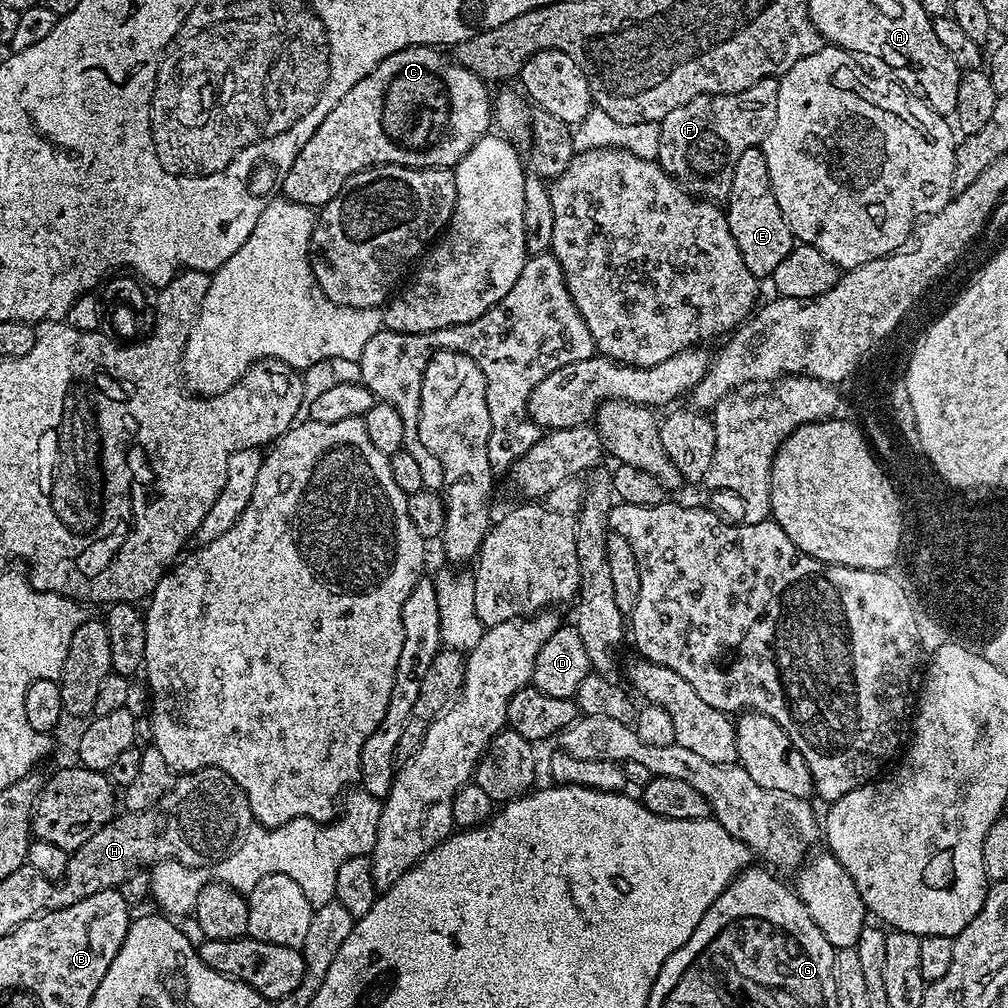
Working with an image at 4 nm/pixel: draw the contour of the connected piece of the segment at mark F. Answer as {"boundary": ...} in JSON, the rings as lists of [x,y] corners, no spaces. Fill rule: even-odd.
{"boundary":[[[764,77],[744,91],[732,92],[730,95],[700,95],[677,109],[670,110],[670,113],[659,121],[658,150],[655,157],[657,164],[693,195],[714,202],[725,201],[738,158],[745,149],[761,145],[769,126],[772,125],[777,112],[778,88],[779,81],[775,77]]]}

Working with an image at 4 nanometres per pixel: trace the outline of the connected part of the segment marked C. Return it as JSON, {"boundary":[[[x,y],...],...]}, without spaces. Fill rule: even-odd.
{"boundary":[[[417,44],[414,48],[398,50],[387,56],[382,62],[378,62],[376,68],[370,70],[370,74],[366,74],[366,78],[362,78],[362,82],[355,84],[346,94],[346,98],[342,98],[342,102],[338,102],[338,106],[334,106],[334,110],[330,110],[330,114],[326,114],[326,118],[322,118],[322,126],[318,126],[318,130],[314,130],[310,142],[306,142],[306,146],[300,148],[298,158],[290,166],[288,173],[282,177],[283,199],[304,204],[313,210],[319,209],[328,204],[330,198],[334,198],[340,193],[346,178],[350,178],[355,172],[360,172],[363,168],[373,168],[376,164],[397,164],[407,168],[455,169],[457,162],[470,150],[470,146],[474,146],[474,142],[478,142],[489,131],[492,124],[492,102],[490,91],[488,92],[489,85],[485,81],[479,80],[473,72],[456,63],[455,59],[448,57],[447,60],[440,52],[443,51],[439,47]]]}

